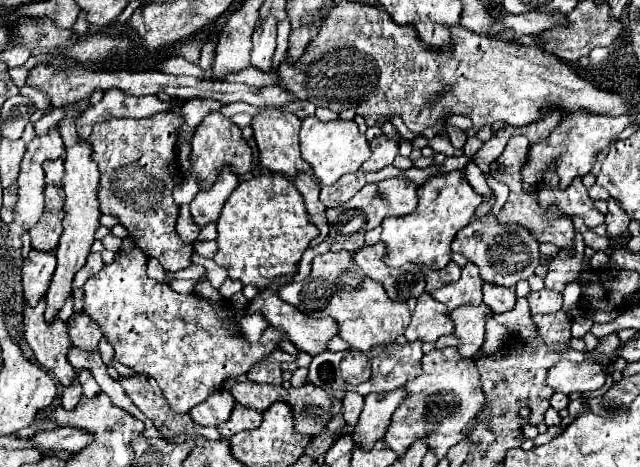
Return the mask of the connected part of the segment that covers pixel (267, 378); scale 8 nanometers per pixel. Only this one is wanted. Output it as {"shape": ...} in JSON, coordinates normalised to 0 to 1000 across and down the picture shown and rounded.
{"shape":[[[428,749],[419,758],[406,779],[400,779],[388,797],[388,814],[406,818],[406,822],[441,822],[441,775],[459,775],[463,762],[444,758],[438,749]]]}

